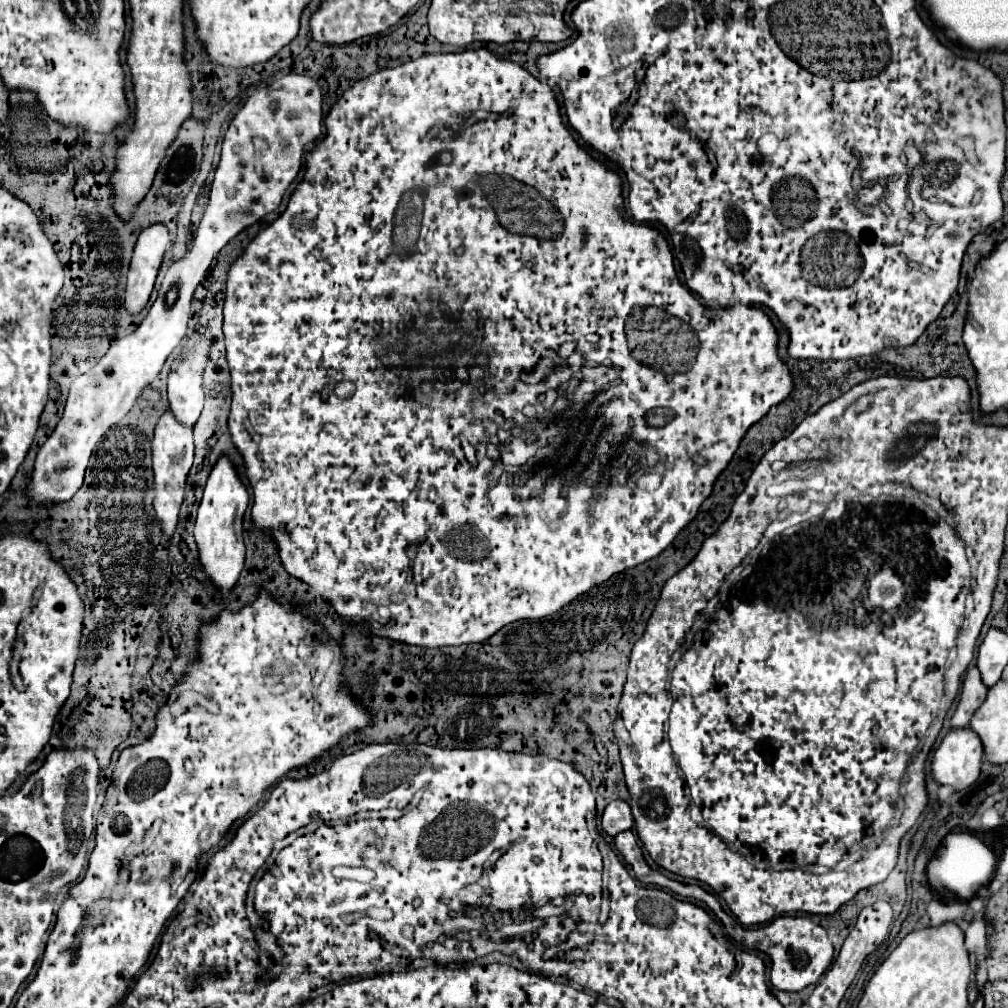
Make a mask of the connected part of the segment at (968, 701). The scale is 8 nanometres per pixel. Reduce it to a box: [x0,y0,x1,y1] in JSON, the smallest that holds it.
[951,667,987,729]

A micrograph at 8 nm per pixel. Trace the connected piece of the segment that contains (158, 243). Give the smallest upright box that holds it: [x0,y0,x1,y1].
[123,223,171,315]

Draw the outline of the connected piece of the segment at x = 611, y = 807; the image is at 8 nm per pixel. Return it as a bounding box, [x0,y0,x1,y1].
[601,799,633,837]

